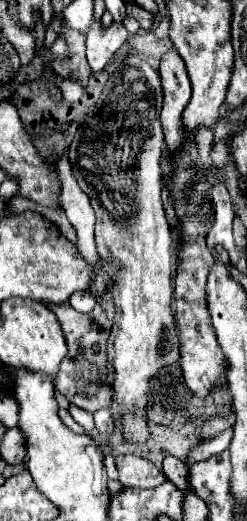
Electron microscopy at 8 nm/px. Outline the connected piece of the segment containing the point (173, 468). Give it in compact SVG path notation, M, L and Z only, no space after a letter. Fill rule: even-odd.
M166 456L164 464L162 464L162 470L172 484L176 484L178 488L182 488L186 492L186 474L188 474L188 464L186 462L182 462L174 456Z

